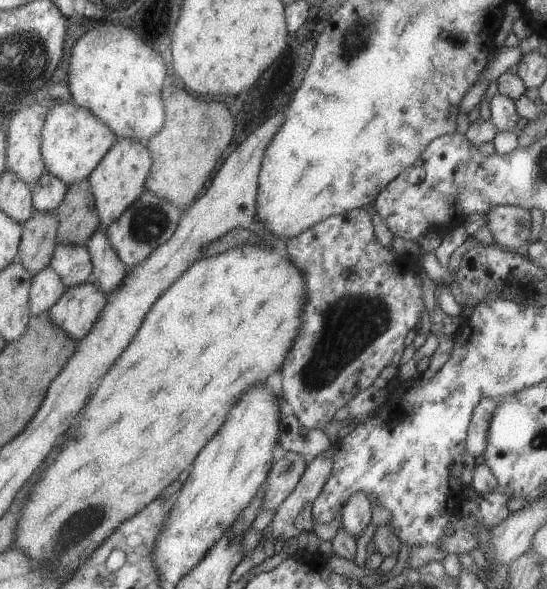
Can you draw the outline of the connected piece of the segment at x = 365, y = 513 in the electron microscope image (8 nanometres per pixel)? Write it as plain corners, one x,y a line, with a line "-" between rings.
354,493
348,497
343,506
342,525
346,531
357,539
370,524
372,502
366,493

